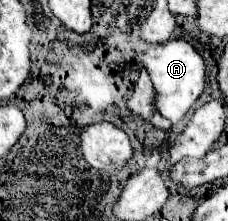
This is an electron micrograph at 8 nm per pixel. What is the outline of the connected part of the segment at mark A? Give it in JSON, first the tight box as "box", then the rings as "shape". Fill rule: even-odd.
{"box":[139,40,207,124],"shape":[[[169,40],[165,44],[149,46],[145,52],[141,52],[139,62],[147,70],[151,82],[153,82],[155,110],[163,118],[167,118],[171,124],[179,122],[189,112],[193,102],[201,96],[201,92],[207,84],[207,70],[205,70],[205,62],[203,62],[201,54],[185,40]]]}

